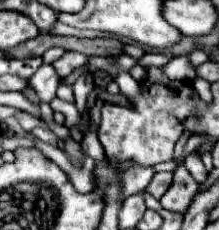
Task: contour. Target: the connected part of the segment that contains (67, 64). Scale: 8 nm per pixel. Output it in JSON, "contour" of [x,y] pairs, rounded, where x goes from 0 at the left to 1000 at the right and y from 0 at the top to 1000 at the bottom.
{"contour":[[[301,226],[283,252],[265,252],[237,287],[265,304],[274,339],[311,339],[347,296],[384,287],[402,261],[402,243],[365,235],[365,226]]]}

